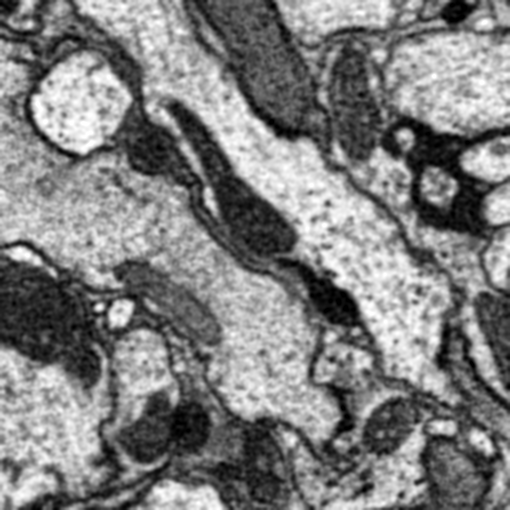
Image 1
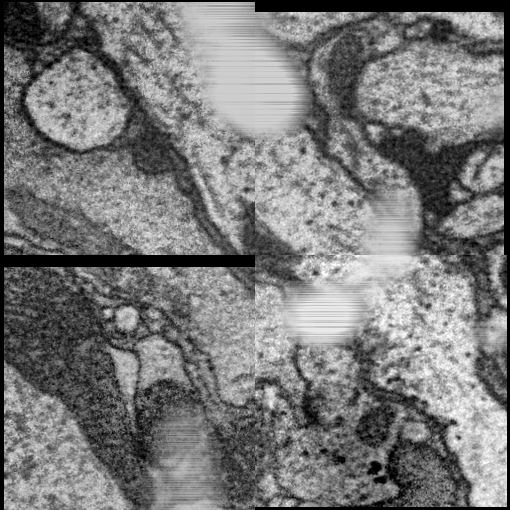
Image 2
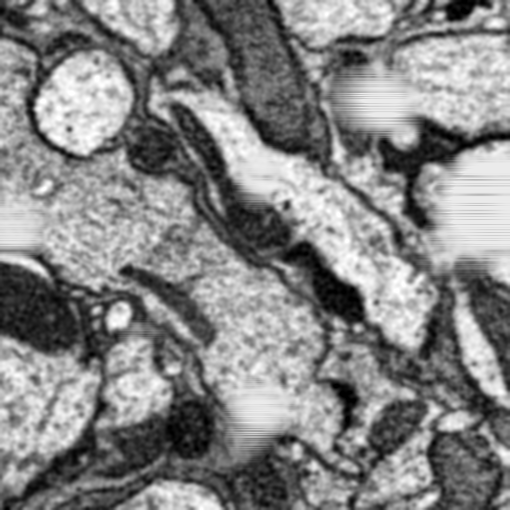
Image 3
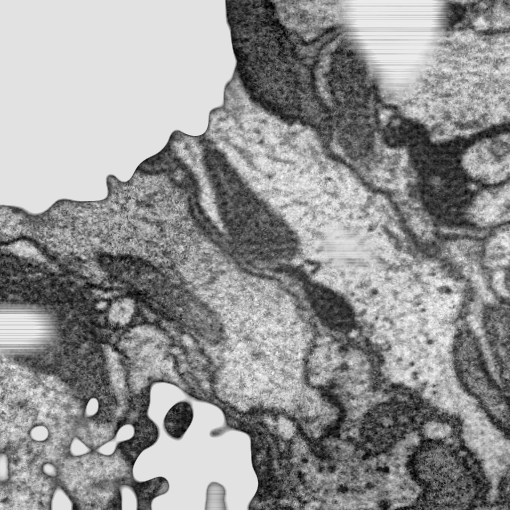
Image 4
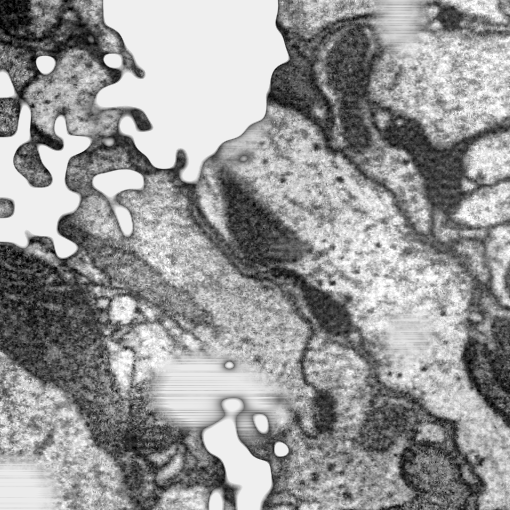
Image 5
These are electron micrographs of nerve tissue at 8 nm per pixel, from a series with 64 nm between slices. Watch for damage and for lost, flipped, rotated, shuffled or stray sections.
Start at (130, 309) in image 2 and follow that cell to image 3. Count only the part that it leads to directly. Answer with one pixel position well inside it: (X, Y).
(120, 314)

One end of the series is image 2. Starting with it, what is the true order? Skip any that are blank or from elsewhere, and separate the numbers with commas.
2, 5, 4, 1, 3

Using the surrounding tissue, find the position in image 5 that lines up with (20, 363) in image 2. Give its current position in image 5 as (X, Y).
(16, 352)

